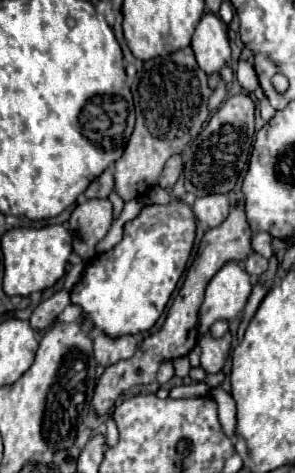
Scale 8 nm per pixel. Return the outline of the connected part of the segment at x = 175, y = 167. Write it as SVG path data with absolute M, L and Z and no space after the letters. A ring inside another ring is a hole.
M171 156L161 172L161 178L159 178L159 186L161 188L173 188L179 174L183 172L183 162L181 162L181 156Z

